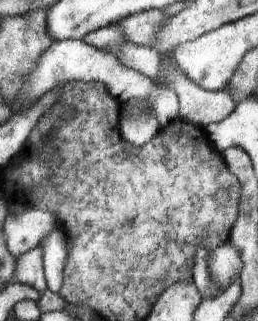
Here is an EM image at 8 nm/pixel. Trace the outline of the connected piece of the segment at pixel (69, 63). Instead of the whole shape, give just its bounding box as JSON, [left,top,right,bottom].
[18,38,179,127]

